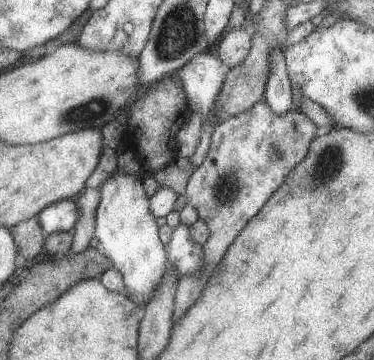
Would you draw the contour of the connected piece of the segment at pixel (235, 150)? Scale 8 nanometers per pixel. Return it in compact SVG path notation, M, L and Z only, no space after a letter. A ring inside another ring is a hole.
M260 98L254 106L243 110L238 116L229 118L220 122L210 134L210 142L206 156L202 164L195 168L188 177L184 187L186 203L190 204L196 211L198 219L202 220L208 228L208 238L202 245L204 248L204 266L200 272L192 272L188 276L182 276L177 280L177 287L174 293L174 308L172 308L172 322L176 322L184 312L200 298L202 290L206 284L207 278L214 272L226 248L231 246L232 240L242 230L242 227L266 204L271 194L284 182L287 174L296 166L305 156L310 142L314 138L316 124L302 112L297 112L290 108L286 114L278 116L274 114L264 98Z

